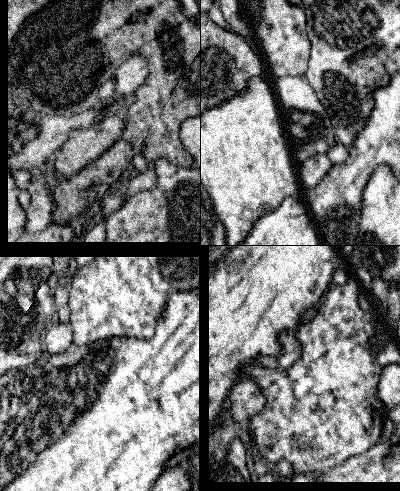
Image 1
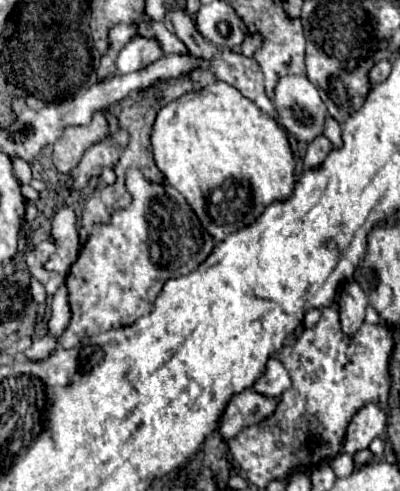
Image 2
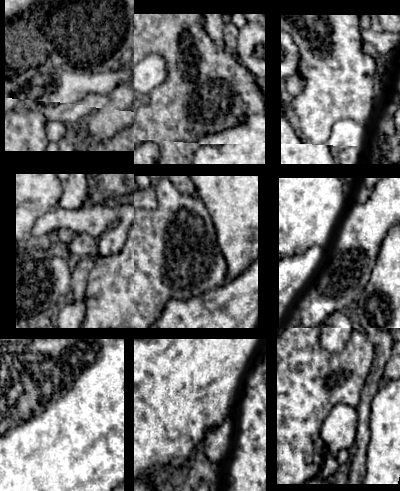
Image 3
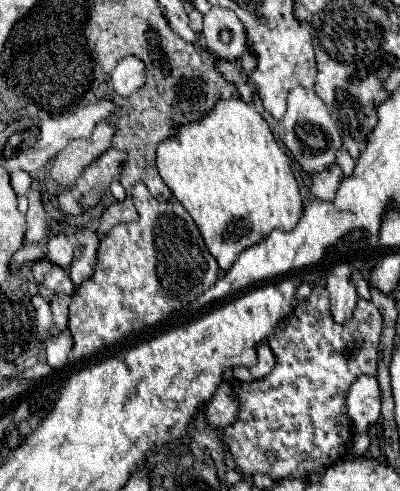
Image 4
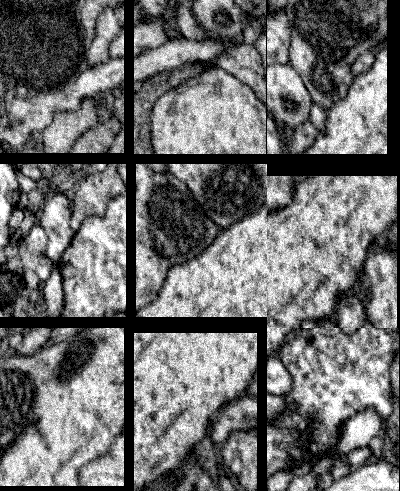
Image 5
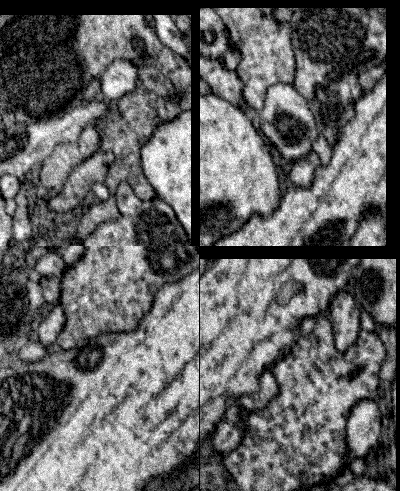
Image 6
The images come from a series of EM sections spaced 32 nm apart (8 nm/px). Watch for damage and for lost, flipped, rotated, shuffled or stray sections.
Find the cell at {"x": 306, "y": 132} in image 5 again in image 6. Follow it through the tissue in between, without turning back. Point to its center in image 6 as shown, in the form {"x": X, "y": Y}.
{"x": 301, "y": 175}

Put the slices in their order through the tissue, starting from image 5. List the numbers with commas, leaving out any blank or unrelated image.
5, 2, 6, 4, 3, 1

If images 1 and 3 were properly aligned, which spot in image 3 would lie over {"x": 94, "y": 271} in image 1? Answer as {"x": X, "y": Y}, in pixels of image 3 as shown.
{"x": 117, "y": 262}

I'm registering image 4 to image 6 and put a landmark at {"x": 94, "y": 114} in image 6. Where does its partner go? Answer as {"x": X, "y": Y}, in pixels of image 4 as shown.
{"x": 108, "y": 109}

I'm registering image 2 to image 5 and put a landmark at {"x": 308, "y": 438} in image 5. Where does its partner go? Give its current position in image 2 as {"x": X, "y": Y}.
{"x": 310, "y": 439}

